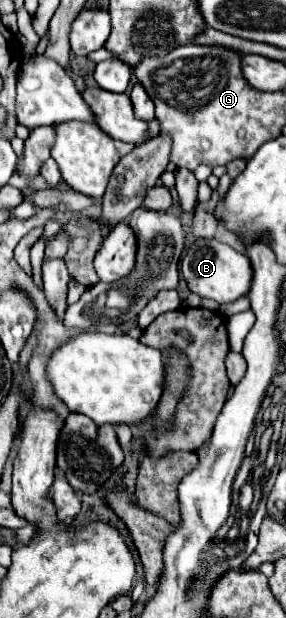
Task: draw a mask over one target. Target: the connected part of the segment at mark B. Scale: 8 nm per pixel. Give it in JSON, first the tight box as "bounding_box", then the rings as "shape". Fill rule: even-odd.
{"bounding_box":[180,238,252,304],"shape":[[[200,238],[200,240],[192,242],[182,254],[180,272],[182,272],[190,292],[194,292],[202,298],[216,300],[218,304],[234,302],[236,298],[244,296],[252,284],[252,266],[250,266],[248,256],[236,252],[234,248],[230,248],[228,244],[222,244],[218,240]]]}

